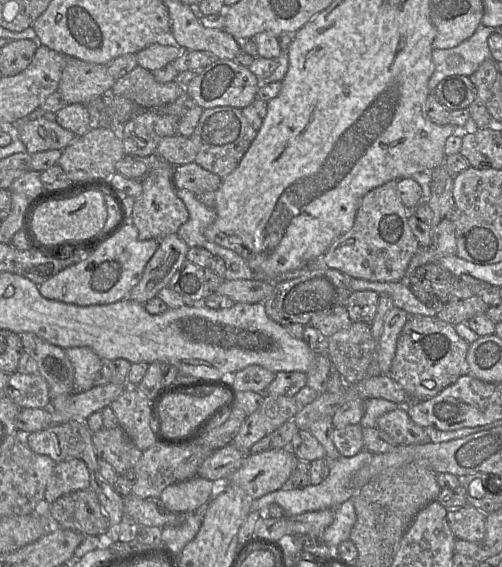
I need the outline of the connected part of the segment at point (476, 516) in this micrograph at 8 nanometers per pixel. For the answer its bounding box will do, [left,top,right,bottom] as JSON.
[447,504,485,542]

